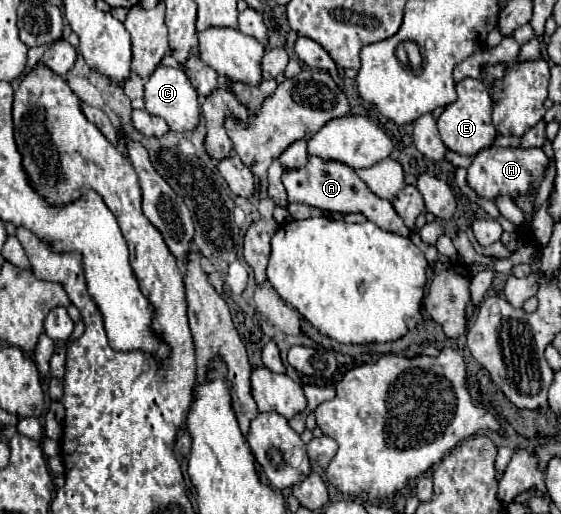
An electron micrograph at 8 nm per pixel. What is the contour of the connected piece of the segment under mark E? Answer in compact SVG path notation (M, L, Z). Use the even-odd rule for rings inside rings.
M462 79L456 83L458 99L448 105L442 115L438 117L438 131L442 137L442 143L460 155L476 155L478 151L492 145L496 137L496 129L492 125L490 113L492 113L492 97L490 89L480 79Z

